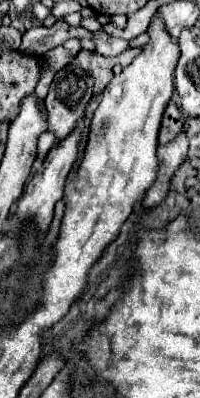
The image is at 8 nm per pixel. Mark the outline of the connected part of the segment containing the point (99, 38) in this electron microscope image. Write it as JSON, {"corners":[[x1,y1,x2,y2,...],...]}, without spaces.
{"corners":[[102,29,100,31,94,31,92,33,94,37,92,37,92,41,94,41,94,45,96,45,96,53,100,53,100,55,104,55,104,57,112,57,112,55,118,55,118,53,122,53,124,49,128,49,128,41,124,41,124,39,114,39,114,37,110,37,108,33,104,33]]}

